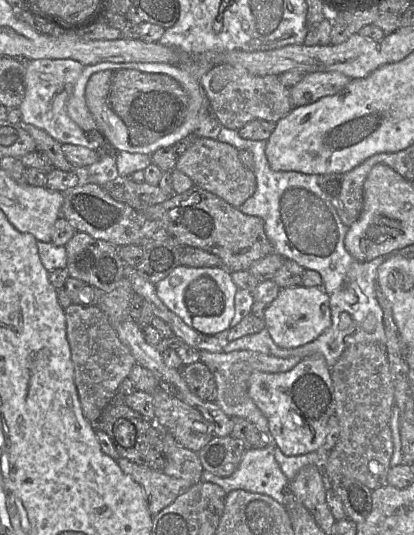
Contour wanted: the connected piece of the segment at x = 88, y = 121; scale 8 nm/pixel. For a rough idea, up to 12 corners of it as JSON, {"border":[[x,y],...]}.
{"border":[[126,63],[84,66],[67,101],[67,113],[86,133],[97,124],[86,104],[89,78],[100,71],[126,69]]}

